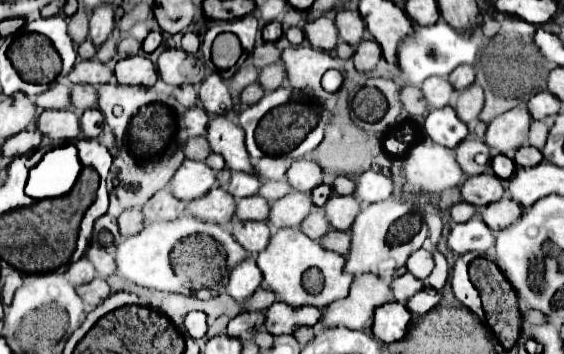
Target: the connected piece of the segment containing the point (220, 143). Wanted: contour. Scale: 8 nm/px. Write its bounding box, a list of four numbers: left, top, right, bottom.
[206,116,256,172]

